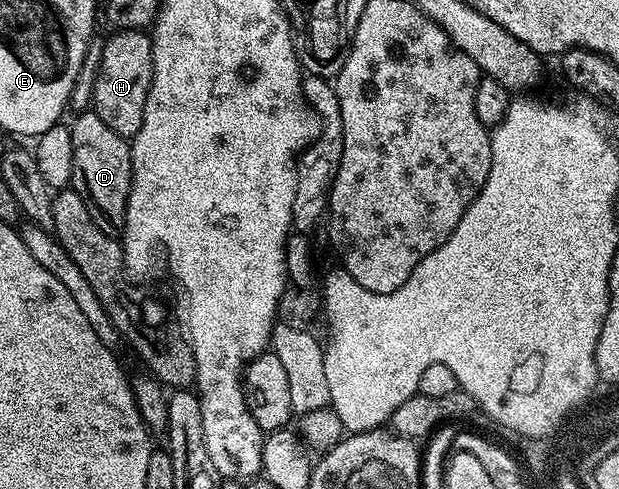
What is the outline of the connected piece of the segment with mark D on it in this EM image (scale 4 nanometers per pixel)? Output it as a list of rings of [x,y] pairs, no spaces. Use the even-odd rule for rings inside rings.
[[[81,112],[76,117],[69,126],[71,149],[75,156],[71,188],[79,200],[83,200],[91,220],[99,224],[100,230],[114,236],[124,235],[127,200],[133,179],[130,143],[121,138],[119,132],[111,132],[111,128],[107,128],[95,113]]]

